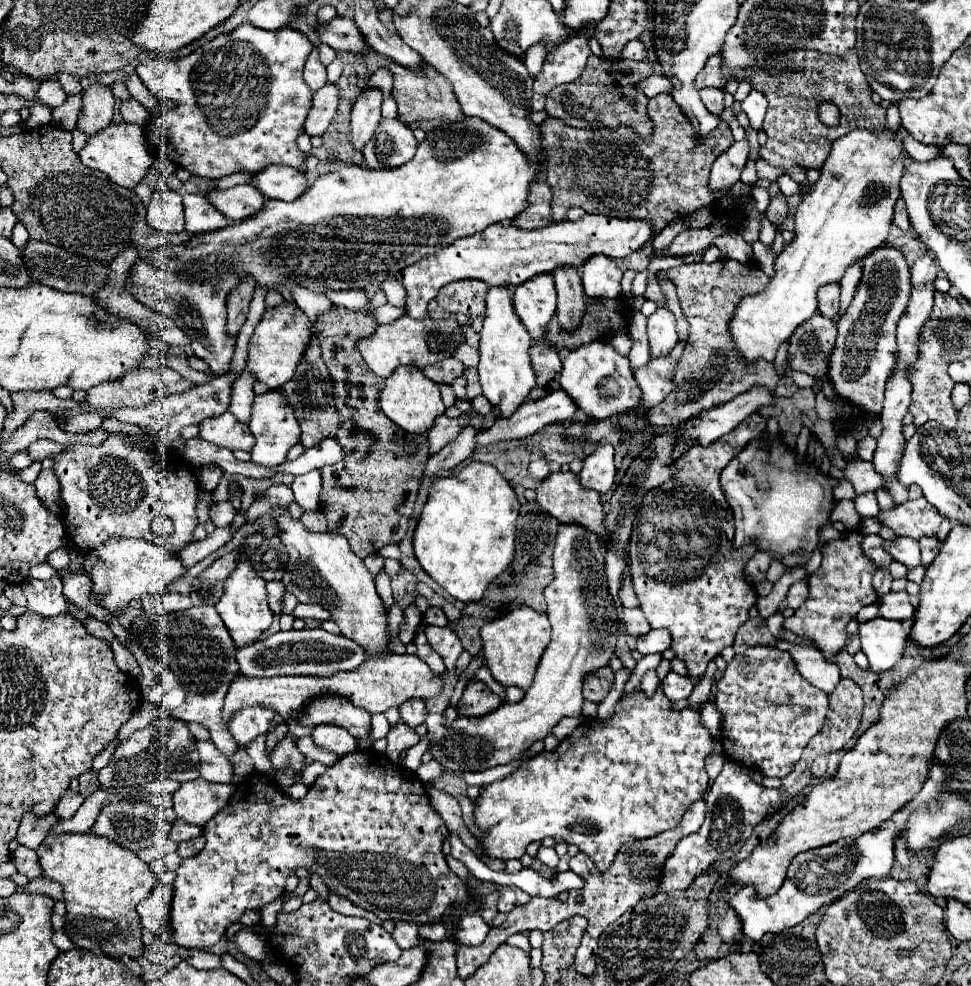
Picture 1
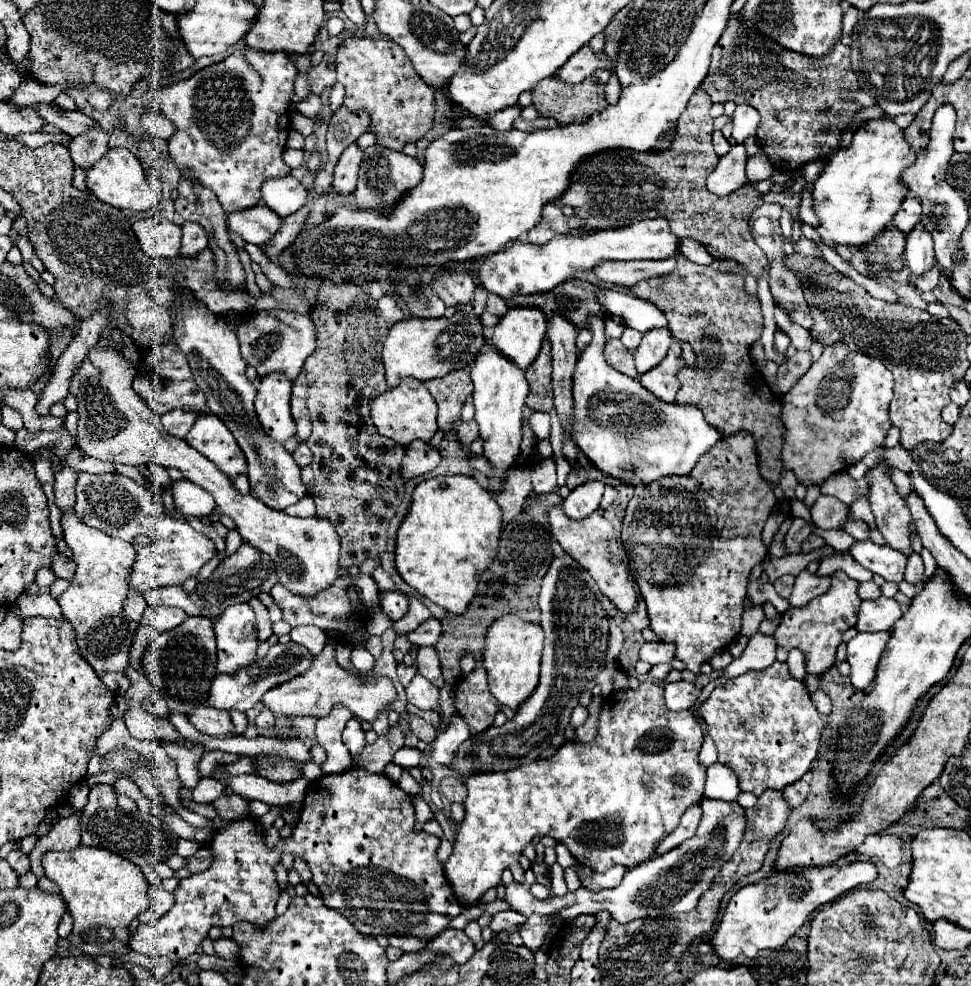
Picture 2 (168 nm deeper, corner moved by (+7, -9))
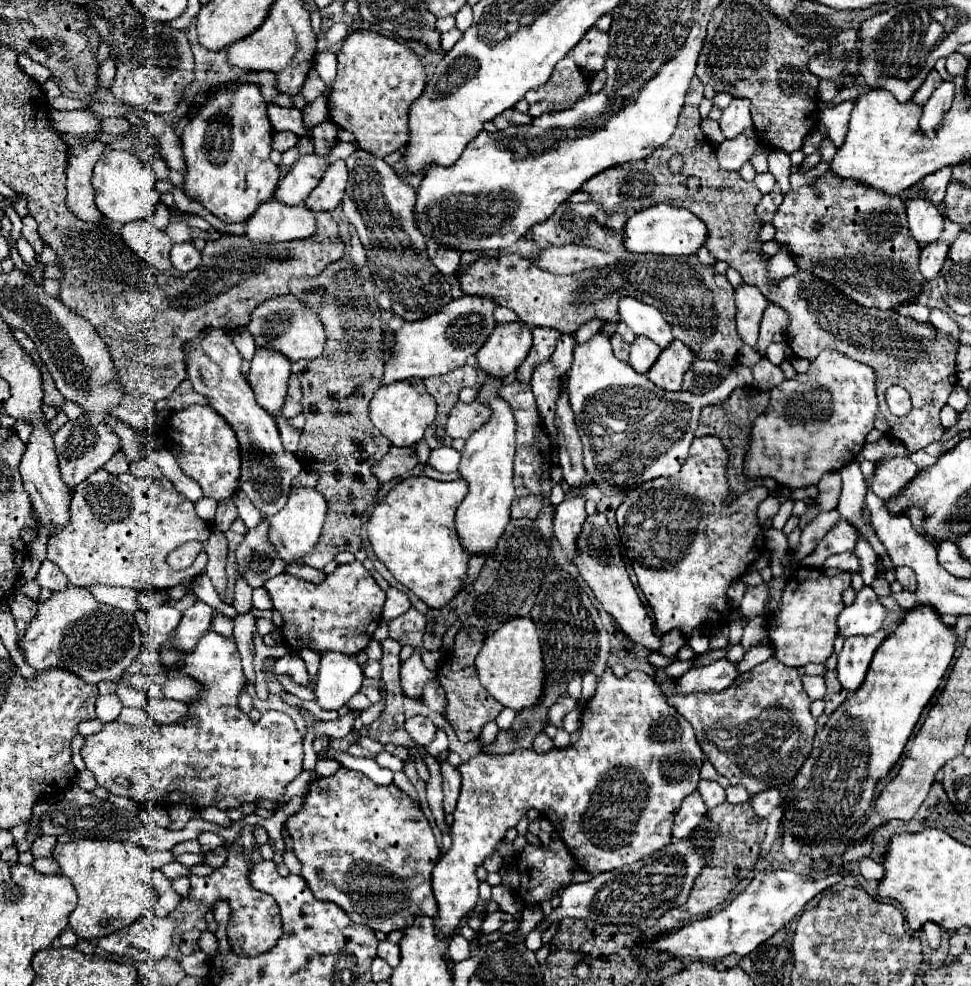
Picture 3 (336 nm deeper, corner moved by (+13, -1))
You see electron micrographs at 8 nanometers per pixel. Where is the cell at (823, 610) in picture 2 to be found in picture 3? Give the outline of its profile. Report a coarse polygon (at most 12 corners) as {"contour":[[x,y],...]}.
{"contour":[[791,573],[767,617],[787,667],[833,653],[849,573]]}

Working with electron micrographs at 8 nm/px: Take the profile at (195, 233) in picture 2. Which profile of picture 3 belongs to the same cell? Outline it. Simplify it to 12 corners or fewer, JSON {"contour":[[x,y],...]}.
{"contour":[[193,241],[175,243],[171,263],[187,273],[201,263]]}

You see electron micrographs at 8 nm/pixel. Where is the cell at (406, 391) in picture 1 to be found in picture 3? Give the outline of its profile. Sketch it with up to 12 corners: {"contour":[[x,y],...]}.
{"contour":[[423,379],[377,389],[371,423],[397,447],[435,419]]}

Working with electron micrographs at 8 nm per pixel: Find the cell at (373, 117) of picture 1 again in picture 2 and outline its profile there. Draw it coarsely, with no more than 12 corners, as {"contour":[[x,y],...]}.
{"contour":[[349,145],[333,175],[333,189],[347,197],[355,191],[361,149]]}

